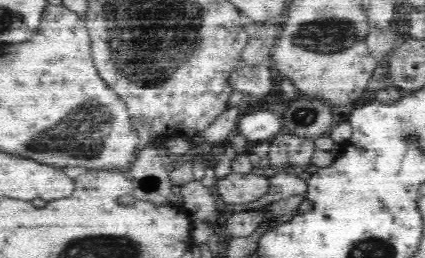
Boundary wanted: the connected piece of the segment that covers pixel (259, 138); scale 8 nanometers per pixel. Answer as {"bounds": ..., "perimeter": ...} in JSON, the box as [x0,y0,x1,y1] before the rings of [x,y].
{"bounds":[234,110,282,146],"perimeter":[[[258,110],[250,114],[241,114],[236,119],[234,134],[244,137],[251,146],[272,138],[276,133],[281,133],[282,122],[280,116],[269,110]]]}

